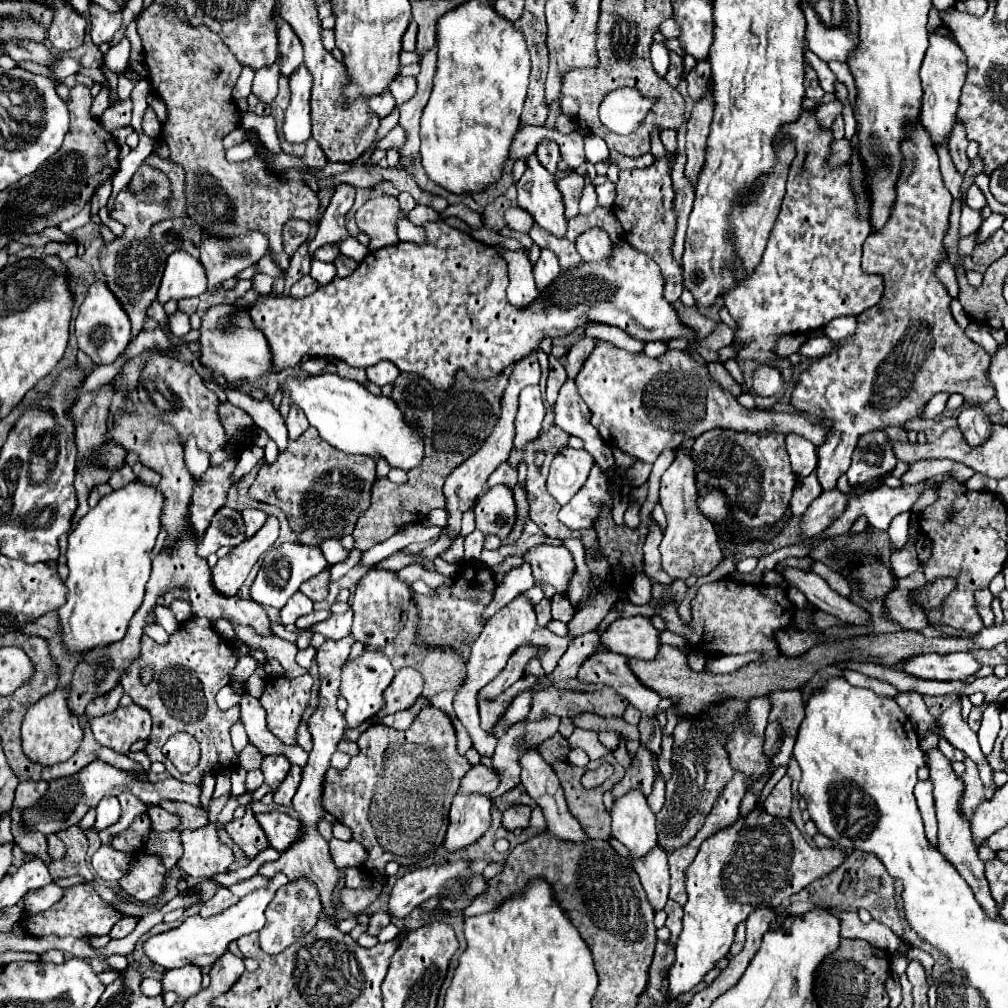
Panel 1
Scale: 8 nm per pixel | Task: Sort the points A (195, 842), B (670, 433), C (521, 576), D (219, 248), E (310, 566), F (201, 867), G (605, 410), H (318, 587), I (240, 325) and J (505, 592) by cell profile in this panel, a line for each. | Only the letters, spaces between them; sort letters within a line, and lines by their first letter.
A F
B G
C J
D
E
H
I

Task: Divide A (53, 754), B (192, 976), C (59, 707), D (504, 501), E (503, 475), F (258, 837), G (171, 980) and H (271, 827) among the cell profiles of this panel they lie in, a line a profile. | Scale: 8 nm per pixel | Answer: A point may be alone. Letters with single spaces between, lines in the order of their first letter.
A C
B G
D
E
F
H

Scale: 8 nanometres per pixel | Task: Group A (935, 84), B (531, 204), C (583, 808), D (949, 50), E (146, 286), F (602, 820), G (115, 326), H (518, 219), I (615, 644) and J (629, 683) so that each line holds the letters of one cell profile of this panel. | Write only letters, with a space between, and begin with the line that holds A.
A D
B
C F
E
G
H
I
J

